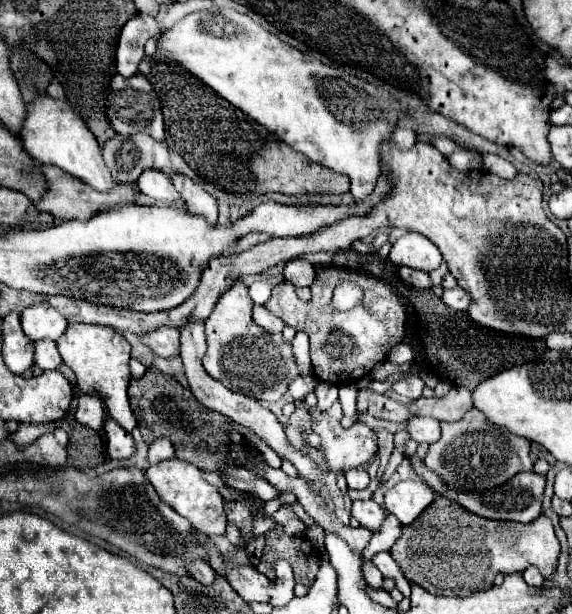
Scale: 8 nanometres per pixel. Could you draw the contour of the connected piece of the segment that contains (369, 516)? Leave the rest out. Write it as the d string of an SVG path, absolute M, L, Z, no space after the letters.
M372 498L370 500L356 500L352 504L352 516L366 528L370 528L372 532L378 532L378 528L382 526L384 518L386 518L386 510L382 506L378 506Z

